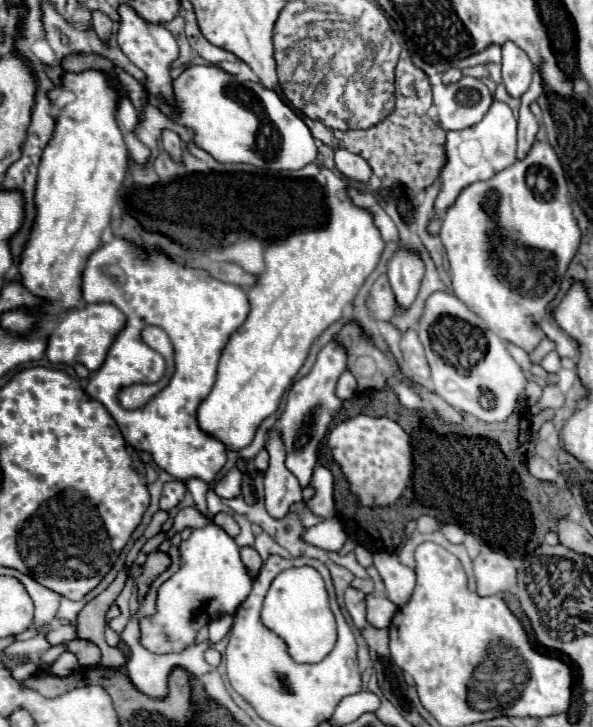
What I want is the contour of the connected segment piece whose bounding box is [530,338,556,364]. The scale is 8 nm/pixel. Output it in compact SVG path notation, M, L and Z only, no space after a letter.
M544 338L544 340L542 340L542 342L540 342L532 352L530 352L530 360L532 360L534 364L538 364L538 362L540 362L548 352L552 352L554 348L556 348L556 346L554 346L550 340Z

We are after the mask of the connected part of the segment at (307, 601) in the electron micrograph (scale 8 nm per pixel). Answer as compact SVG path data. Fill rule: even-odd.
M310 566L288 568L272 582L264 598L262 622L268 628L272 626L274 632L284 638L290 656L302 664L320 662L326 654L330 654L330 650L336 644L336 620L328 606L324 580ZM304 576L306 576L306 588L304 588ZM312 612L316 612L316 616L312 616Z

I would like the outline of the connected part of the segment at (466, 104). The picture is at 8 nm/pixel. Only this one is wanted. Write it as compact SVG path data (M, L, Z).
M464 76L450 86L438 84L432 94L436 116L444 130L462 130L480 122L492 104L488 86L470 76Z

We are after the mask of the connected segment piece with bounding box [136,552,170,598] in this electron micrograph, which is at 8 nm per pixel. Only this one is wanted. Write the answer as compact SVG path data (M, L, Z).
M150 552L144 566L142 566L142 574L136 578L136 586L138 586L138 596L144 598L148 586L170 566L170 558L164 552Z

